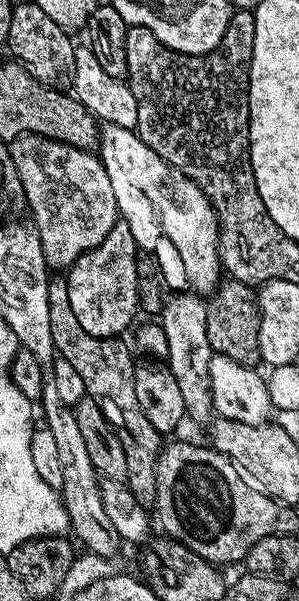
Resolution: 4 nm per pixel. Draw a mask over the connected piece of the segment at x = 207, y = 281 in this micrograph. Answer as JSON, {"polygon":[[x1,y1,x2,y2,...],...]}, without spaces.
{"polygon":[[103,123,99,127,98,155,104,164,105,172,108,173,108,180,111,181,112,194,116,199,119,217,121,221,128,224,134,242,141,249,153,249,152,234,156,232,154,216,158,216,162,234,174,243,186,264,187,285,200,296,214,292,222,278,221,258,217,250,218,218,206,193,191,178,173,169,158,153,144,144,137,131,120,128,116,124]]}

